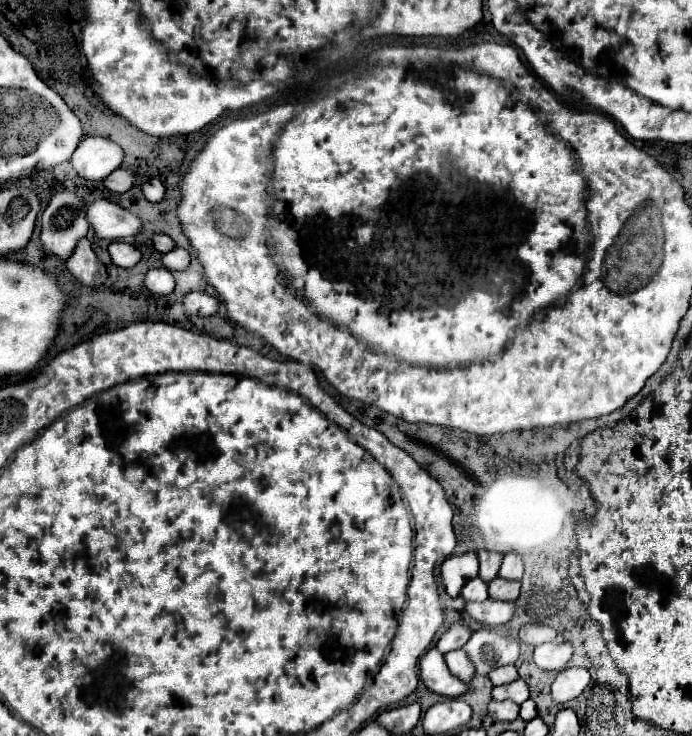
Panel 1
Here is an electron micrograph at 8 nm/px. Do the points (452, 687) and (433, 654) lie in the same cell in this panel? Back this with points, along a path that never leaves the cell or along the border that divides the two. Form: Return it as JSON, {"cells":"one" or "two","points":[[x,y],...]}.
{"cells":"one","points":[[438,671]]}

